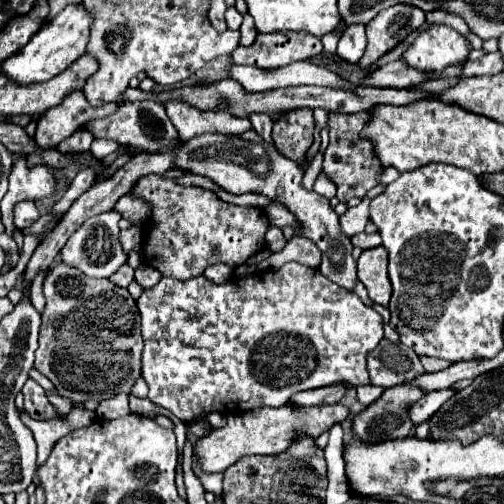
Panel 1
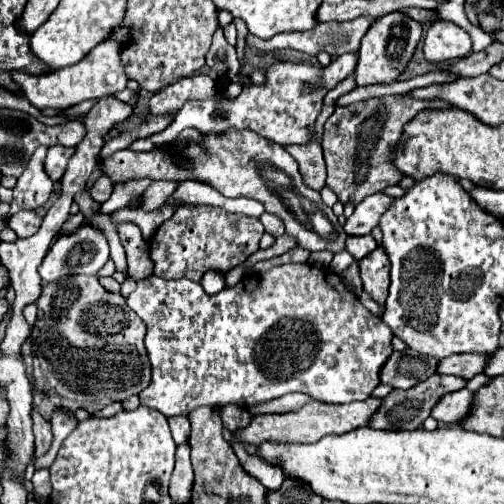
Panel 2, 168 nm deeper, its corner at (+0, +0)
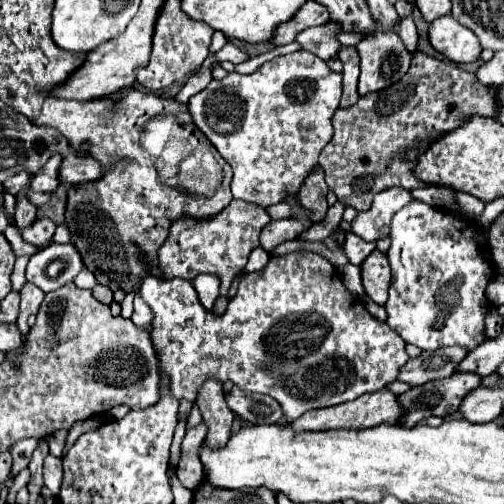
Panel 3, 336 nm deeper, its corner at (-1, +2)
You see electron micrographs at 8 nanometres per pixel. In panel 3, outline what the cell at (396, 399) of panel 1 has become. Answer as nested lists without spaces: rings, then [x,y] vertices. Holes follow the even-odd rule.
[[[453,373],[447,379],[437,379],[419,387],[411,387],[407,393],[397,397],[399,405],[403,407],[403,417],[399,425],[415,427],[431,415],[445,417],[449,413],[455,413],[463,397],[479,385],[481,377],[475,373]]]

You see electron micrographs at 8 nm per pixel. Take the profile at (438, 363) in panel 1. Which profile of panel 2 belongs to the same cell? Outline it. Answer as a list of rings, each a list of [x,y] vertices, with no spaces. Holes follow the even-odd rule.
[[[464,353],[464,355],[450,355],[448,359],[440,359],[438,365],[438,373],[444,375],[458,375],[464,379],[472,379],[474,375],[482,373],[484,367],[488,365],[488,359],[492,355],[484,355],[484,353]]]

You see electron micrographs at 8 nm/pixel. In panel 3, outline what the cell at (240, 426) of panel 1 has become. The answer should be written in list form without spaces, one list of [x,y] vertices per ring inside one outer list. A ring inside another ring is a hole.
[[[375,391],[375,393],[365,393],[365,397],[357,397],[351,403],[345,405],[335,405],[329,409],[313,409],[309,413],[303,413],[297,421],[291,423],[281,423],[283,427],[291,427],[295,433],[303,433],[303,431],[329,431],[329,429],[365,429],[365,427],[375,427],[381,423],[397,423],[401,417],[403,409],[397,403],[397,397],[387,391]]]

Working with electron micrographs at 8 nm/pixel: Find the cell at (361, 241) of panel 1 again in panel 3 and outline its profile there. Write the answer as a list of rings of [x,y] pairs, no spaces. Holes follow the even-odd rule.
[[[345,233],[345,241],[343,241],[343,251],[349,257],[349,261],[353,265],[361,265],[365,261],[365,257],[375,249],[375,243],[365,241],[361,237],[357,237],[355,233]]]

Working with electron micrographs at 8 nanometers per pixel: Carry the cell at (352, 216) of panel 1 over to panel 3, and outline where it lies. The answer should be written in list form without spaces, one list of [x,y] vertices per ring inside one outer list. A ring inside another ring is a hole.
[[[401,187],[377,193],[377,197],[373,197],[373,205],[365,213],[357,213],[357,217],[351,221],[351,231],[363,237],[365,241],[377,241],[389,235],[391,217],[411,199],[411,193]]]

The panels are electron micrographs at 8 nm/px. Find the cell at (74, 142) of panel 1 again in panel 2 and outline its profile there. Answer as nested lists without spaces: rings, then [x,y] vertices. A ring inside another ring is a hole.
[[[54,145],[54,147],[48,149],[46,161],[44,161],[44,171],[48,173],[48,177],[52,181],[60,181],[60,177],[64,175],[68,159],[72,157],[72,151],[74,149],[66,149],[66,147],[60,147],[60,145]]]

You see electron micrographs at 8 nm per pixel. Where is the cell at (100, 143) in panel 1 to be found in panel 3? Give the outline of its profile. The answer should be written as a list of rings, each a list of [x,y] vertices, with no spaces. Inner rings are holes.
[[[295,51],[291,55],[281,55],[263,63],[251,75],[227,74],[220,65],[217,65],[212,70],[213,81],[201,93],[189,99],[187,109],[195,119],[195,125],[205,133],[205,137],[231,165],[233,197],[261,207],[281,203],[285,201],[287,193],[297,195],[303,179],[317,165],[321,149],[329,143],[333,135],[331,117],[339,107],[341,99],[341,73],[331,71],[323,59],[309,51]]]

